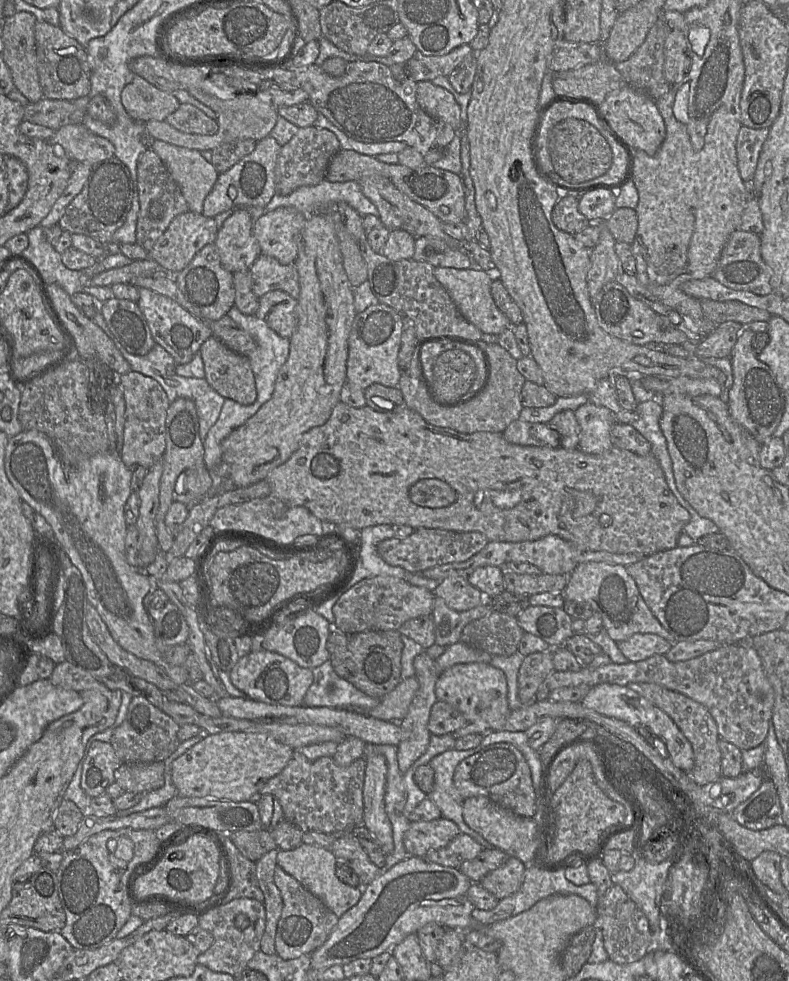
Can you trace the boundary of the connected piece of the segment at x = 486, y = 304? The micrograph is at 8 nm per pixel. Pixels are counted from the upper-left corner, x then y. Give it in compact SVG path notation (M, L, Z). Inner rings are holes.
M473 265L468 269L450 267L435 267L434 276L455 303L463 317L475 325L482 333L499 335L513 325L509 319L496 306L491 292L491 283L494 273L486 272Z

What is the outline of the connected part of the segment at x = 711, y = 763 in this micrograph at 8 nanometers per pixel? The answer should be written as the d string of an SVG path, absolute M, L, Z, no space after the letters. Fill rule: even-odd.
M629 683L627 687L665 712L691 743L694 754L694 767L690 771L685 771L691 779L699 786L704 786L722 777L717 724L704 705L679 692L669 690L654 683Z

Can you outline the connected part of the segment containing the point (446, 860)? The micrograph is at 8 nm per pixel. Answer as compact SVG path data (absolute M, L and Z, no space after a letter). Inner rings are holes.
M460 832L448 845L429 851L425 858L430 862L459 869L465 862L474 859L484 847L467 834Z

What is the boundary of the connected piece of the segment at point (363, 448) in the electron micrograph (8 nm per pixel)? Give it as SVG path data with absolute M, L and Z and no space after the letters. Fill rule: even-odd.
M343 402L337 403L328 421L312 428L301 437L297 450L283 464L273 469L266 477L272 496L281 501L307 508L313 515L331 526L350 526L356 529L374 525L407 525L415 528L439 528L450 531L480 532L489 541L522 542L533 541L547 535L557 535L572 543L580 552L607 551L611 553L638 553L645 557L670 550L678 545L679 535L690 520L689 512L683 508L670 490L664 472L652 454L640 456L627 450L612 447L602 454L586 454L579 448L567 450L561 447L521 446L507 442L502 433L460 433L427 423L423 417L407 408L391 412L379 412L365 405L355 408Z

